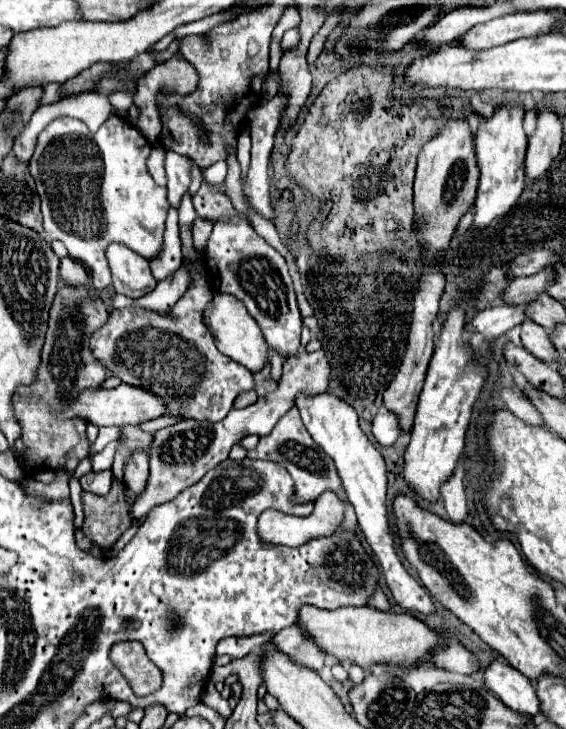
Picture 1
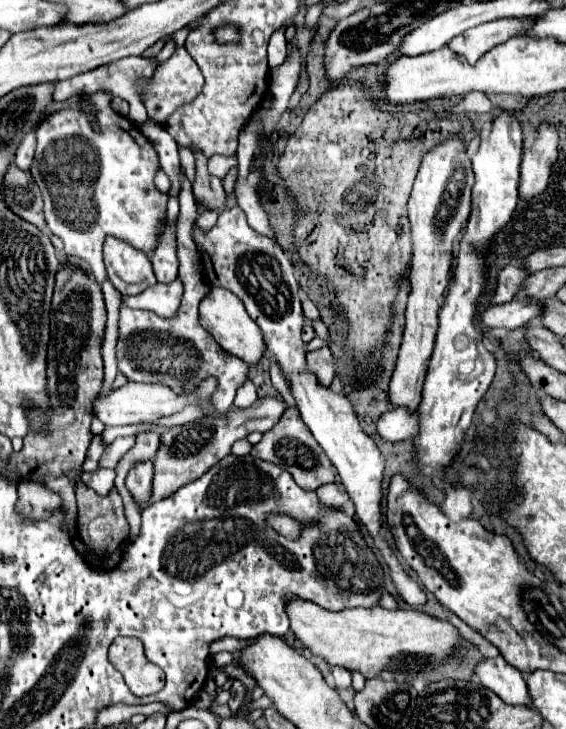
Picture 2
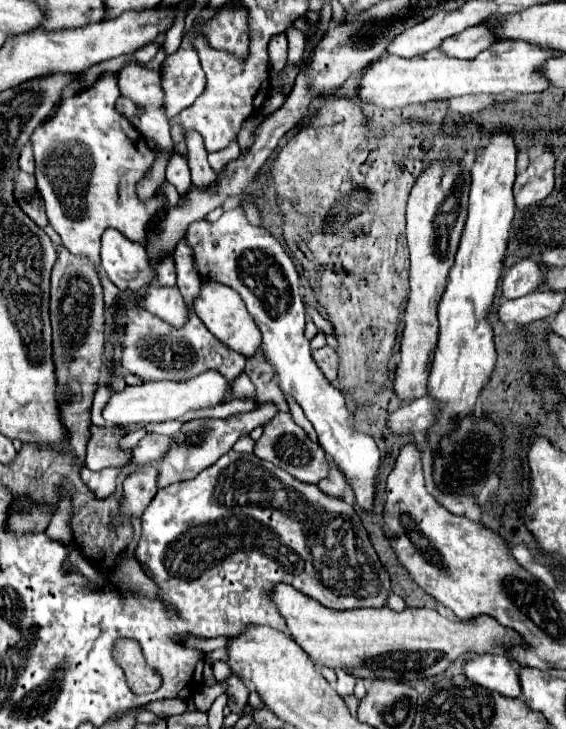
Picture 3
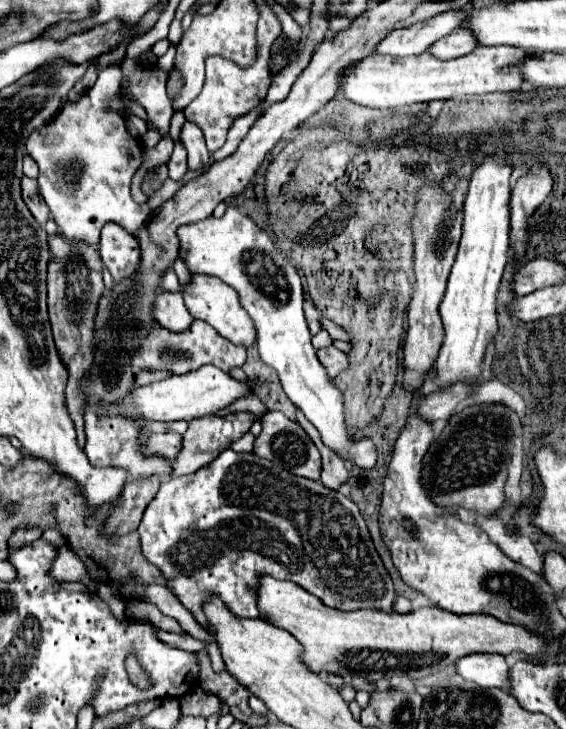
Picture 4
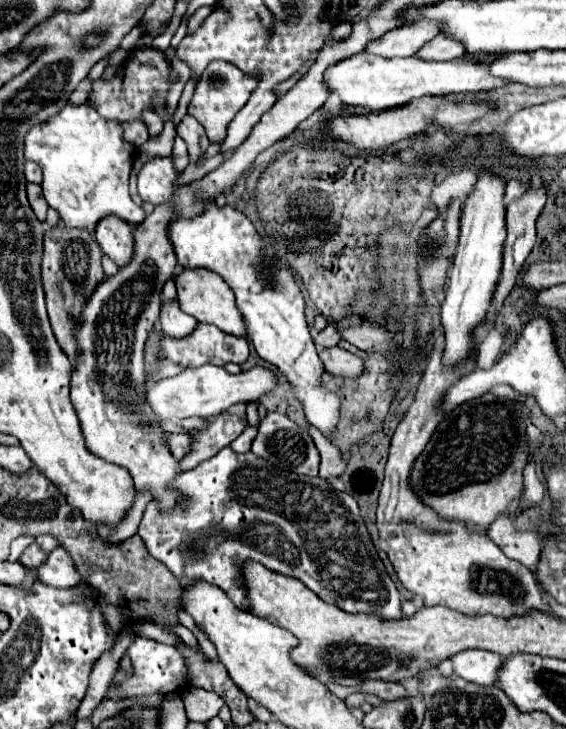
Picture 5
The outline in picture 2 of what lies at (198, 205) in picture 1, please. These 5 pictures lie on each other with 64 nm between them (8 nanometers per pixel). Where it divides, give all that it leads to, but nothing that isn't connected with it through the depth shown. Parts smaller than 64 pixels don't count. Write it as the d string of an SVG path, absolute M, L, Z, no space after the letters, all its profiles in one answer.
M194 148L192 152L196 158L196 176L192 182L192 190L194 190L196 200L208 204L208 208L222 208L224 198L226 198L226 192L222 188L222 180L208 172L204 152L200 152L198 148Z

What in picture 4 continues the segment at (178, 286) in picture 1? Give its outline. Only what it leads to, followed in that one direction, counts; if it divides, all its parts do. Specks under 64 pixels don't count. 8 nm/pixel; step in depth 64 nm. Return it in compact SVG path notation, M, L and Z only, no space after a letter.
M162 292L160 296L156 296L156 320L170 332L184 332L194 322L182 302L180 292Z

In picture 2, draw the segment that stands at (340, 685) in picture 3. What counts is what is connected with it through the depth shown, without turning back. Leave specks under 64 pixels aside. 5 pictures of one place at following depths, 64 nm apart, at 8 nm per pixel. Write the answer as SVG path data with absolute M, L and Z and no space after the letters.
M334 666L332 668L332 674L338 688L347 689L352 685L352 677L349 670L339 666Z

